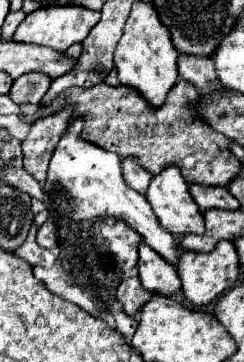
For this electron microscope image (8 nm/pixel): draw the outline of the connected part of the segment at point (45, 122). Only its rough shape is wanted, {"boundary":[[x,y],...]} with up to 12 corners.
{"boundary":[[72,106],[32,122],[22,142],[26,172],[46,176]]}

